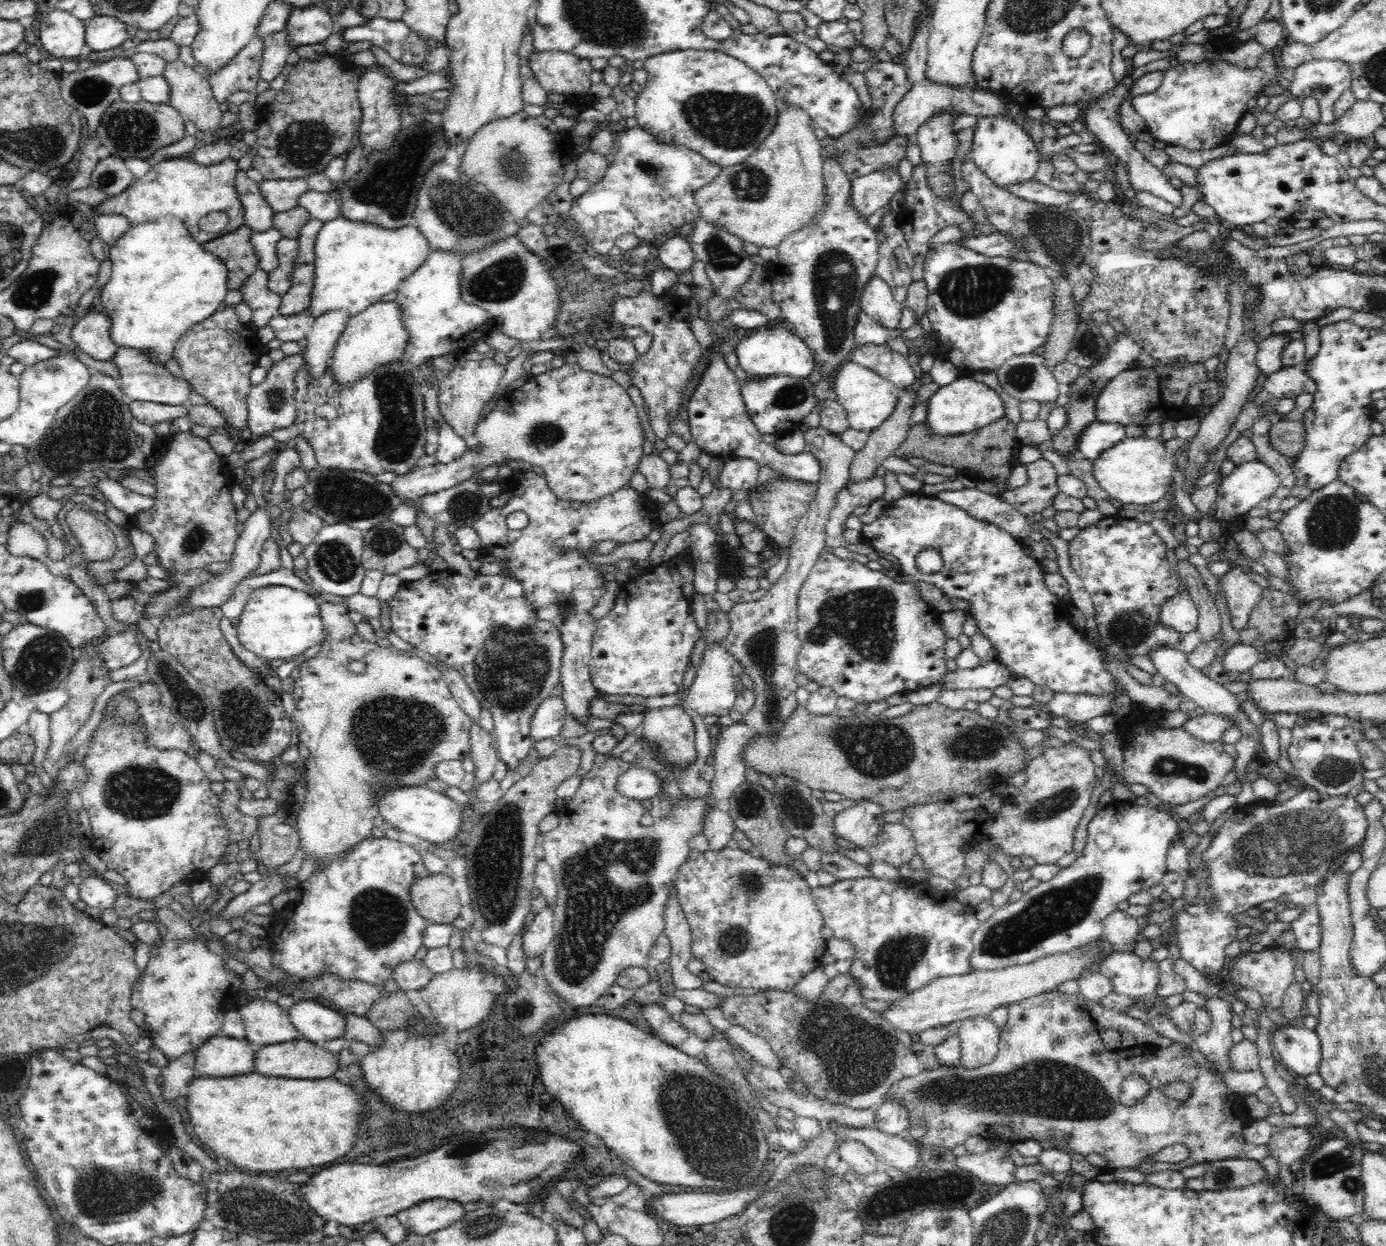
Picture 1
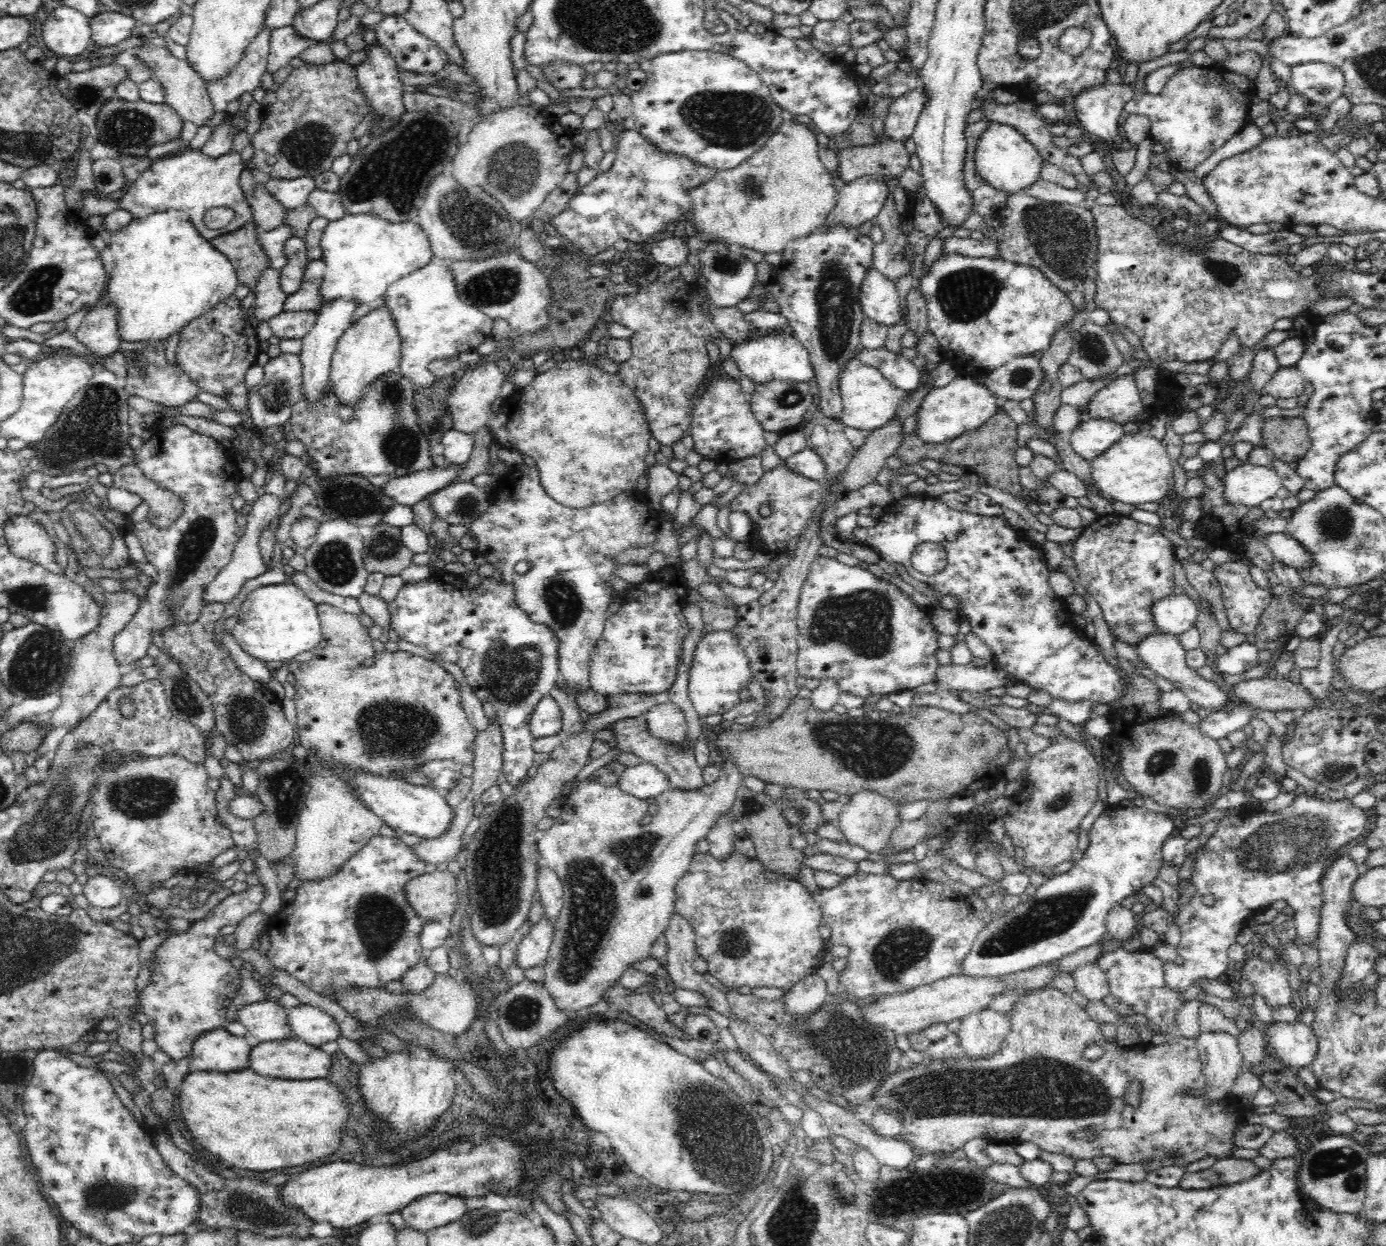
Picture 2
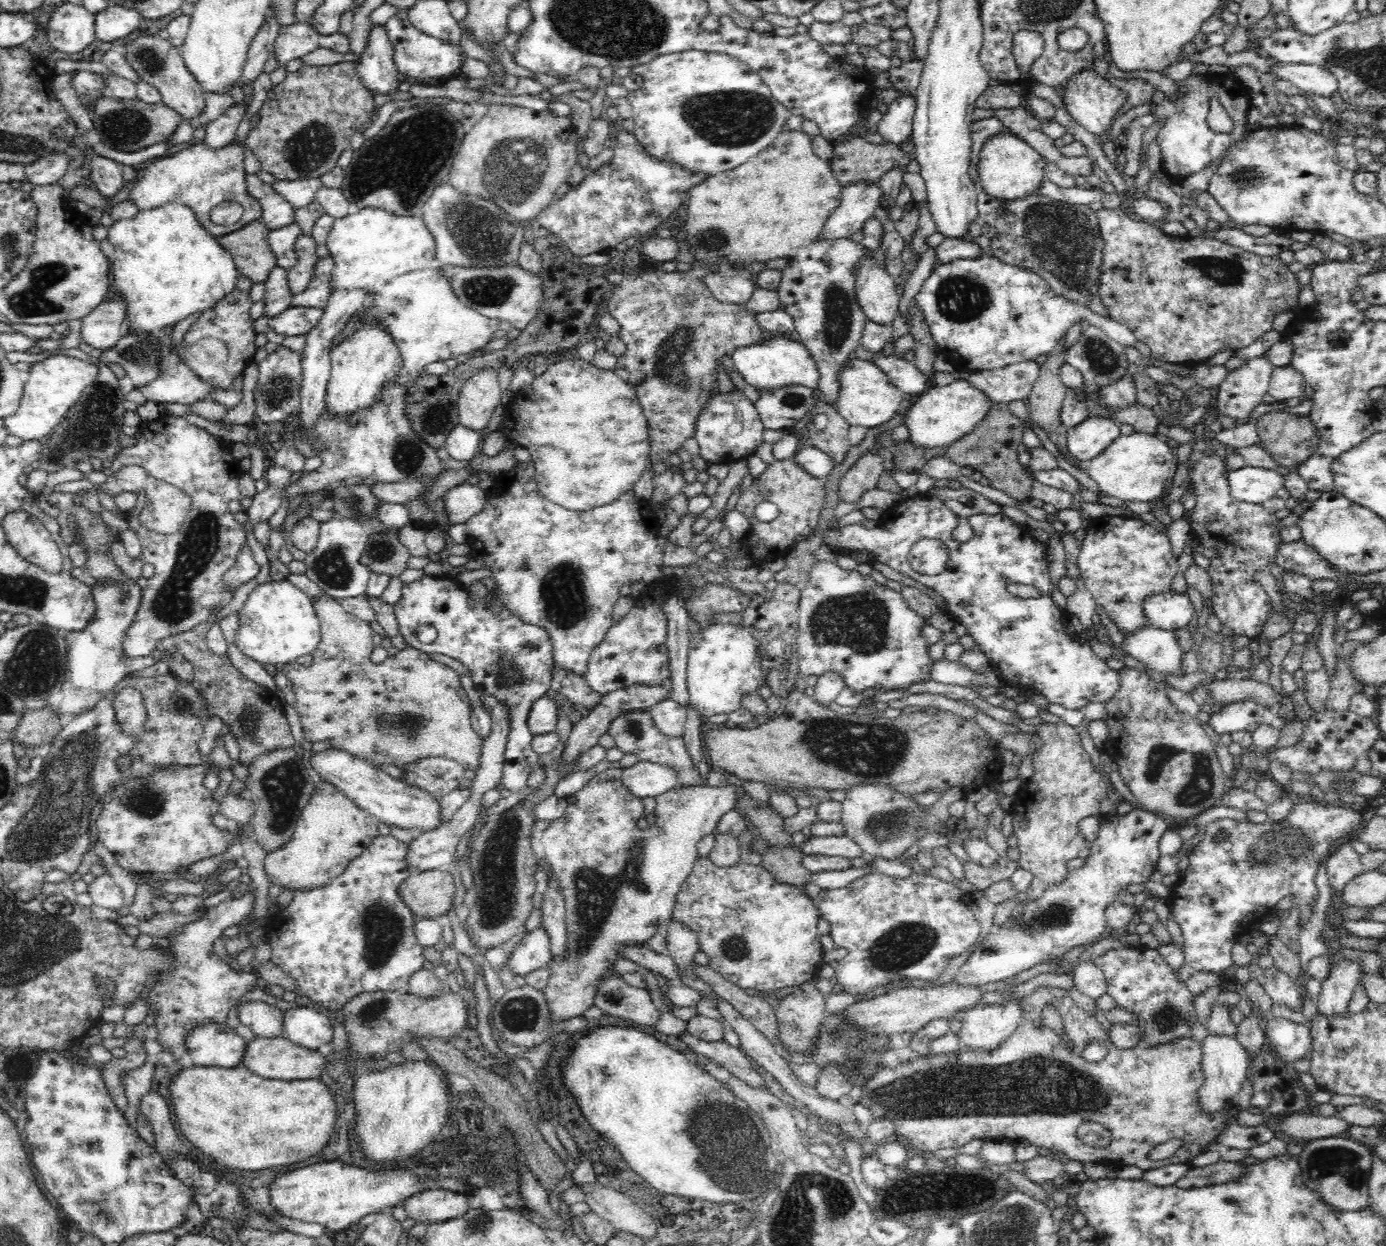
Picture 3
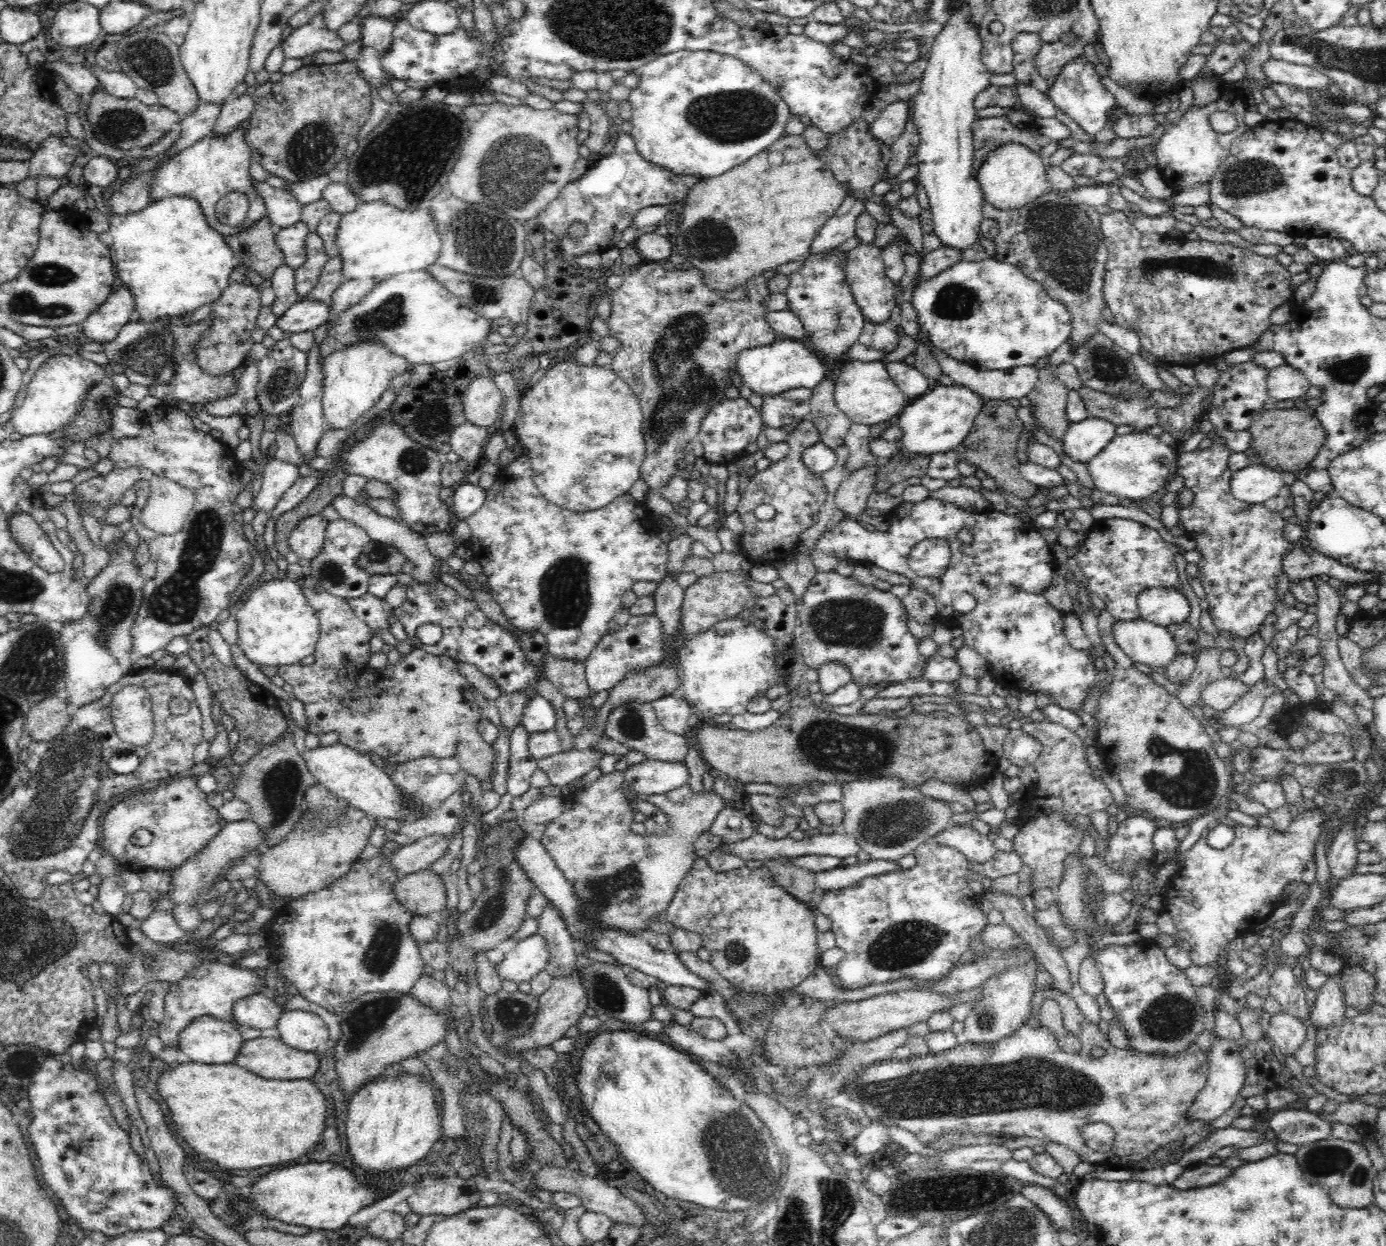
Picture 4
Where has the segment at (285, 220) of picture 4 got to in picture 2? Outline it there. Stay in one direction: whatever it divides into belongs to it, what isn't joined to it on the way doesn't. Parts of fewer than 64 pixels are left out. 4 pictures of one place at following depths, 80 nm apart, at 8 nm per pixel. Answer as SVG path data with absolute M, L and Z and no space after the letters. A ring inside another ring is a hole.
M248 169L240 175L240 186L248 203L252 206L252 220L256 223L259 230L268 231L278 228L284 224L286 208L270 195L266 185L258 183Z

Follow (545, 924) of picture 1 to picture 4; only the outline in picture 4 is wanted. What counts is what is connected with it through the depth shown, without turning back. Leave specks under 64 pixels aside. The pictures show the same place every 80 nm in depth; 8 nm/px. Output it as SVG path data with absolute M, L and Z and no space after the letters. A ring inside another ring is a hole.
M538 934L518 941L516 948L496 965L501 981L530 983L532 978L545 970L549 960L548 943Z

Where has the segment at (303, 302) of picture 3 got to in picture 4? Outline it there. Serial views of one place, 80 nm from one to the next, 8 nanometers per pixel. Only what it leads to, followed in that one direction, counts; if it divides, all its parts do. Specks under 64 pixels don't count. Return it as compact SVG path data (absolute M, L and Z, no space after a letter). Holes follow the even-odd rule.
M340 256L330 257L324 264L318 284L312 288L306 296L298 296L298 301L302 300L319 300L326 305L332 303L332 294L344 282L342 278L342 258Z

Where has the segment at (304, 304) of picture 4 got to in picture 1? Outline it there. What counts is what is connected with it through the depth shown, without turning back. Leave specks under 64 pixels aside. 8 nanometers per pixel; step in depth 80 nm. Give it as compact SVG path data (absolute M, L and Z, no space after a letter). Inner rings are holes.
M338 217L322 224L318 236L316 236L315 247L316 276L314 276L314 288L310 296L310 306L302 312L284 316L276 313L269 322L274 331L275 338L282 342L298 341L305 338L312 331L315 318L322 316L322 313L332 309L342 308L348 315L354 317L370 304L379 301L382 296L397 290L397 286L408 278L417 268L422 266L422 262L429 258L431 249L426 237L422 235L420 229L415 225L406 225L397 229L386 229L370 221L352 221L346 217Z

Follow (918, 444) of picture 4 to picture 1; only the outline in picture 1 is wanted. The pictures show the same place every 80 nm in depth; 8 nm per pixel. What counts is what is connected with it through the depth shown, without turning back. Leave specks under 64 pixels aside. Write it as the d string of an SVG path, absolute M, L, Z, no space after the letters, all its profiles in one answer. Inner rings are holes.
M961 374L954 382L941 386L927 399L925 426L932 434L940 436L964 435L991 425L1004 415L1004 403L998 392L985 383L974 381L971 375Z

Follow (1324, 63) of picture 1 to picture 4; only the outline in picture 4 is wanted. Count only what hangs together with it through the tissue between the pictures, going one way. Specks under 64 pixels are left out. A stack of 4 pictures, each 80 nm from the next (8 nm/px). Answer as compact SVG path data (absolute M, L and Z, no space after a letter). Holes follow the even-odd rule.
M1270 57L1262 64L1262 70L1272 83L1284 83L1299 89L1314 88L1317 91L1327 86L1335 88L1331 78L1311 66L1290 64Z

